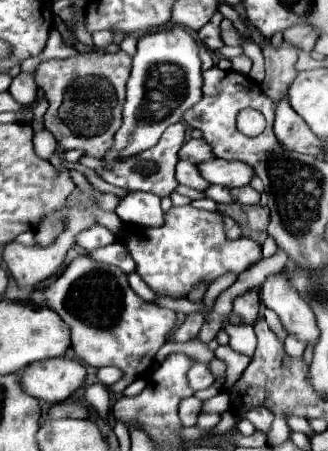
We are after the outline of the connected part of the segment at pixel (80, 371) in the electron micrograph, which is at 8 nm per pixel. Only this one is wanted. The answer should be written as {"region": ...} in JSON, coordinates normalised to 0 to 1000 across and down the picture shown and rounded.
{"region":[[[140,794],[61,820],[67,865],[134,891],[195,891],[250,856],[262,816],[207,794]]]}

